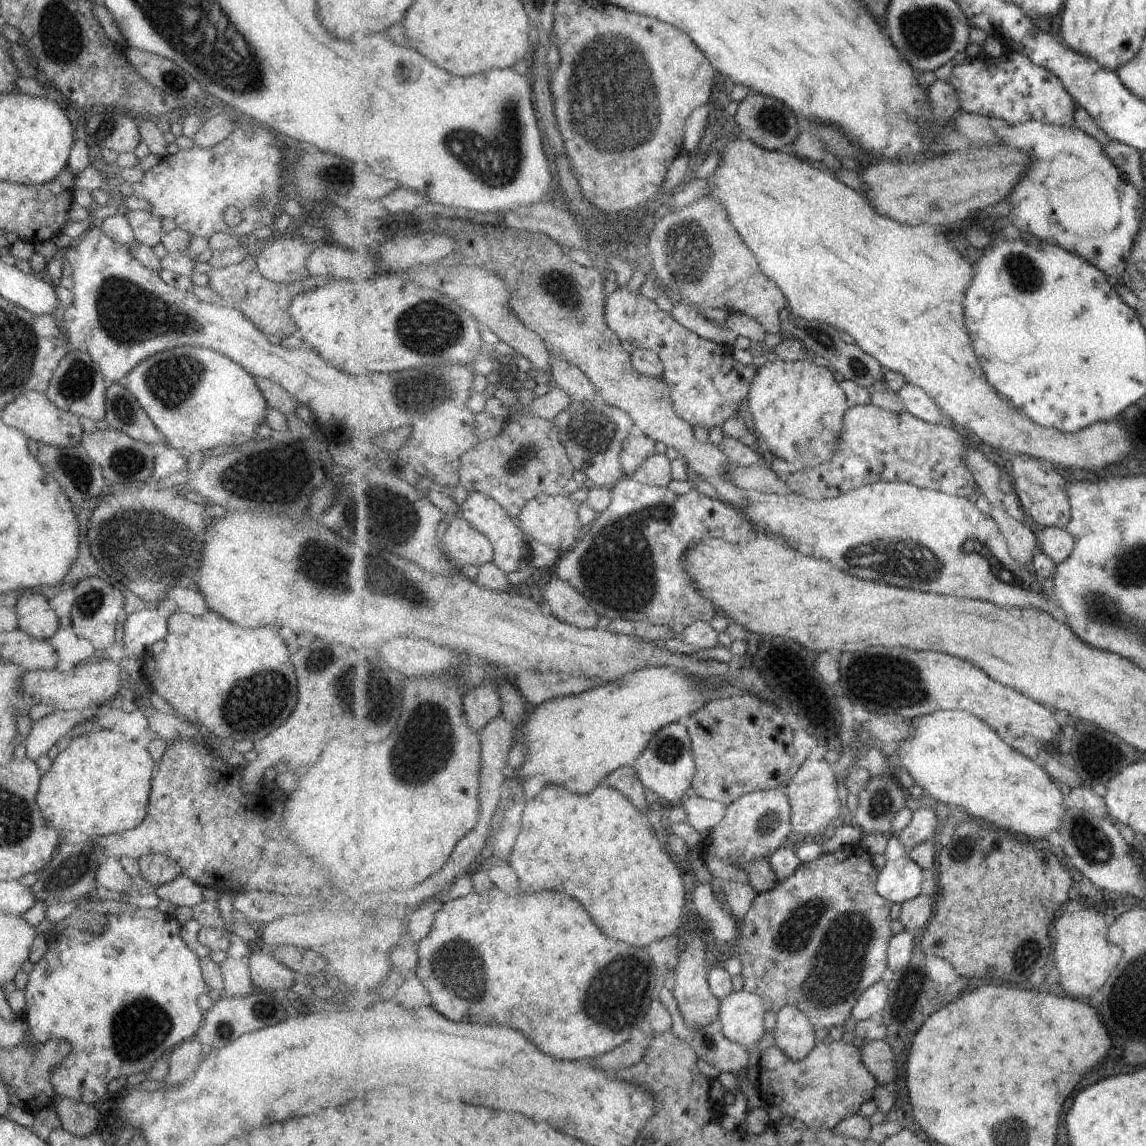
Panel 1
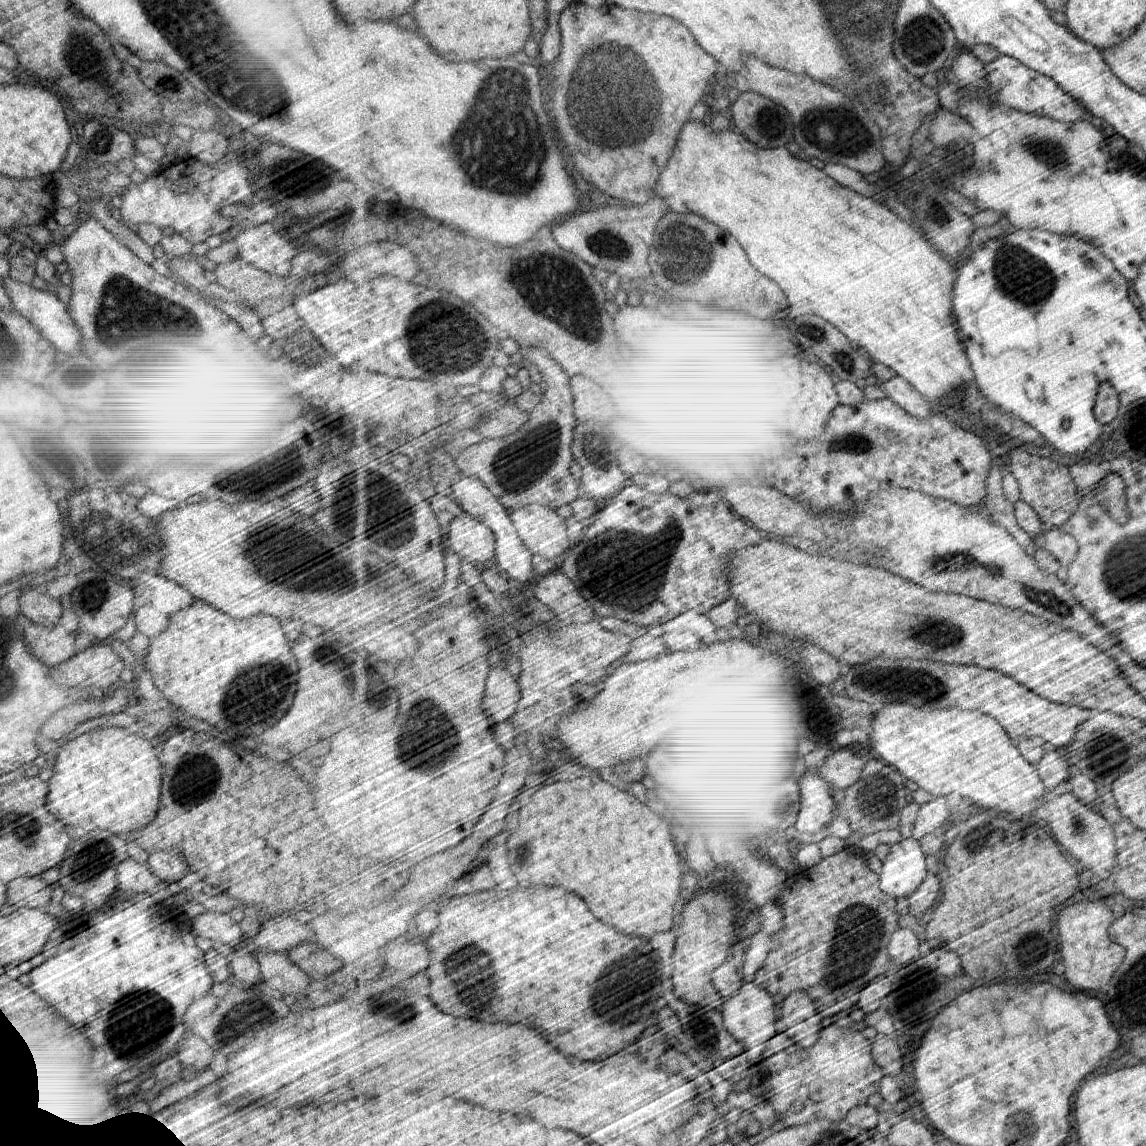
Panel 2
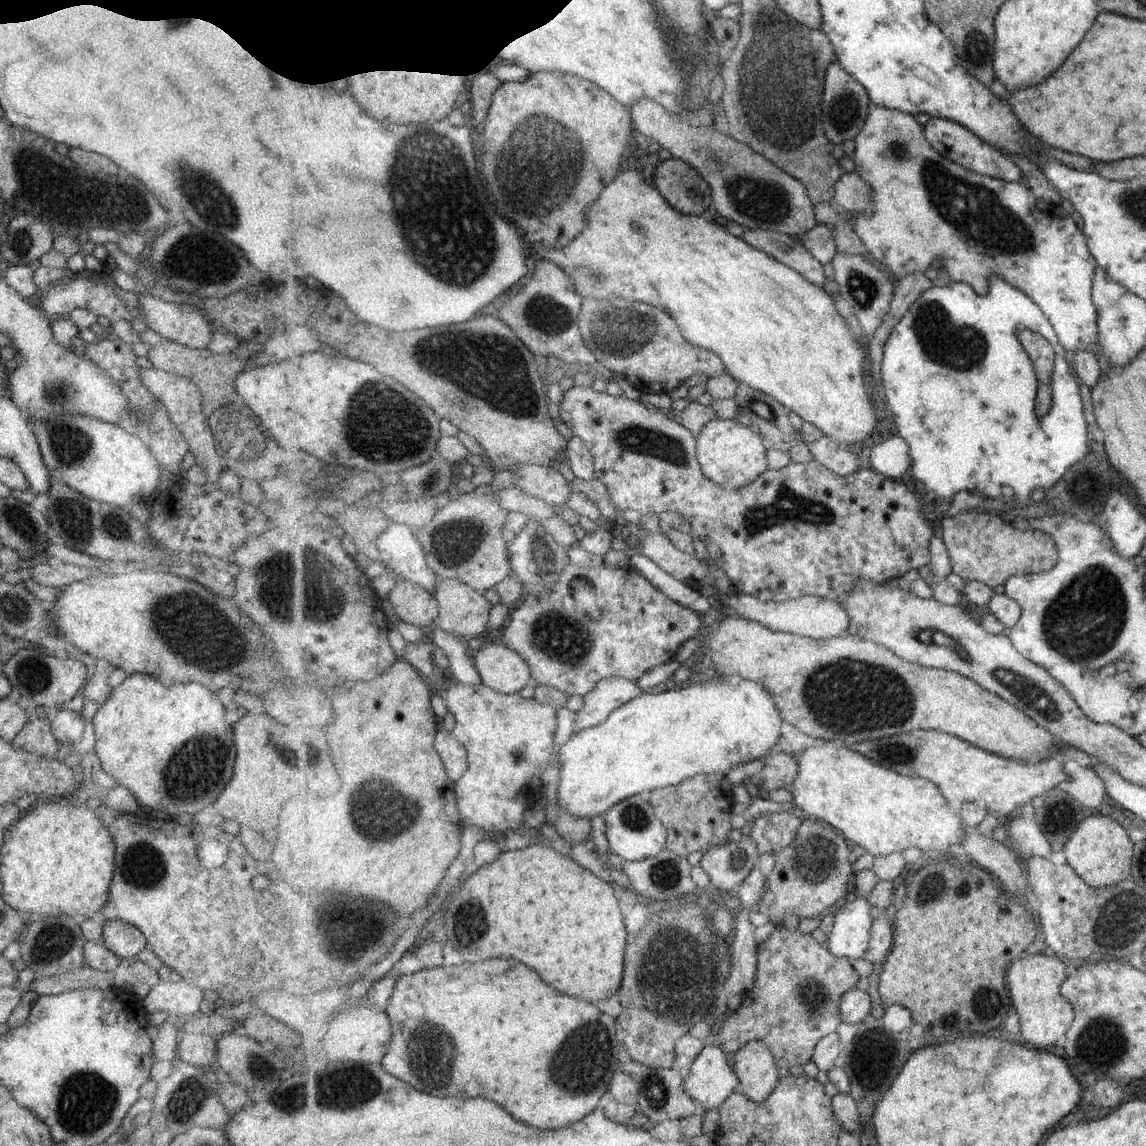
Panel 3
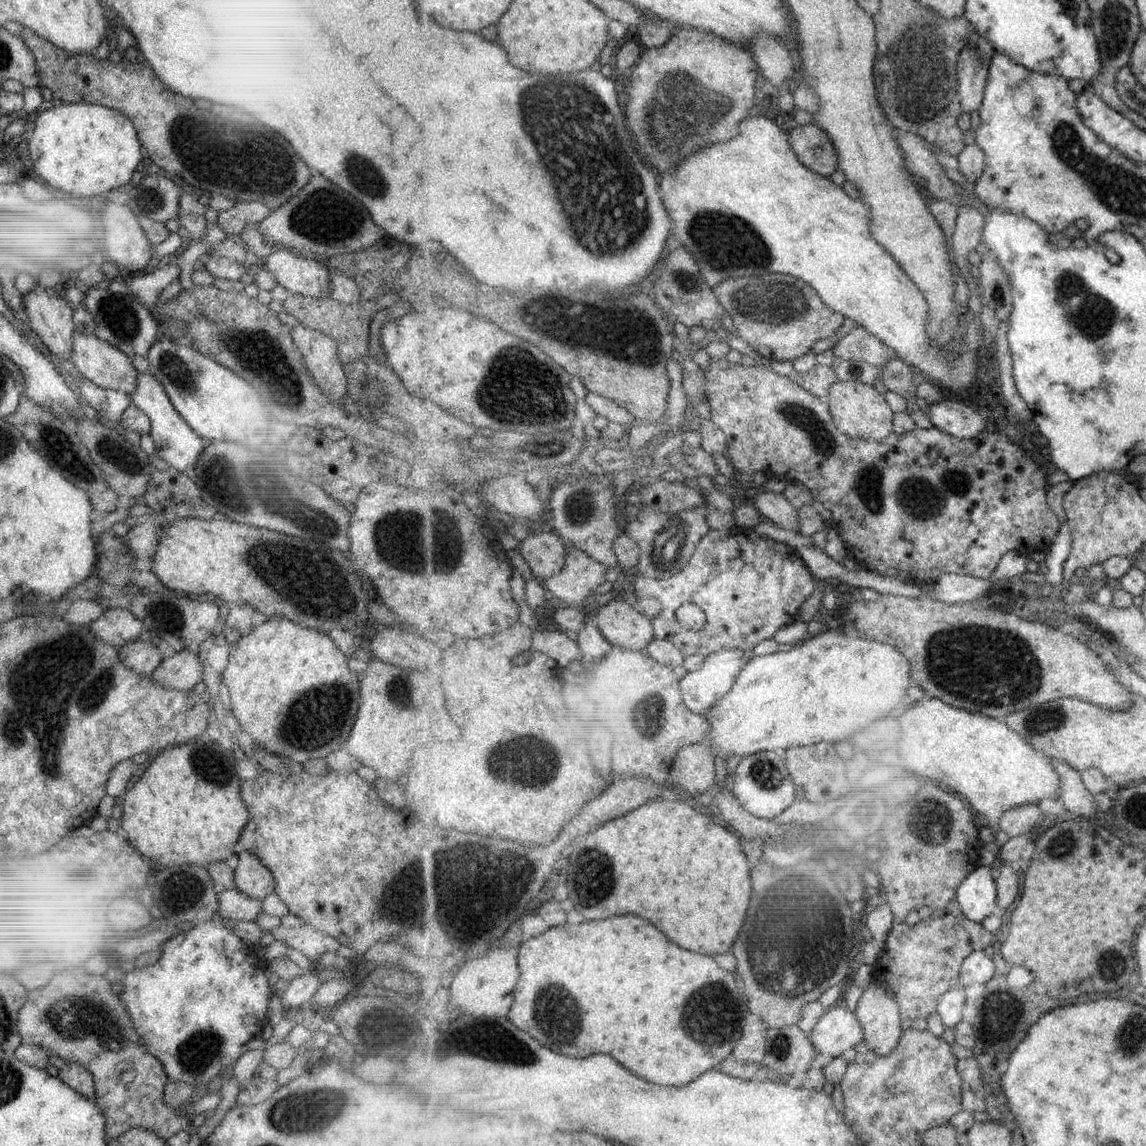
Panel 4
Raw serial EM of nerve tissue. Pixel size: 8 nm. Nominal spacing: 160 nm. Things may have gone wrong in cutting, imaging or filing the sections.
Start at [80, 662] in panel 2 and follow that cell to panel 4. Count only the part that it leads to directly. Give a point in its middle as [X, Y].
[180, 673]

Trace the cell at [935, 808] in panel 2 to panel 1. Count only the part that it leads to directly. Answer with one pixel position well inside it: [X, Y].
[921, 830]

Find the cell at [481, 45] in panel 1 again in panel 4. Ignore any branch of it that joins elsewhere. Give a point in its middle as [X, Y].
[552, 29]

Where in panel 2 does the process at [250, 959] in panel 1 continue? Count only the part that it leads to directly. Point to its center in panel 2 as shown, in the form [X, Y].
[276, 971]

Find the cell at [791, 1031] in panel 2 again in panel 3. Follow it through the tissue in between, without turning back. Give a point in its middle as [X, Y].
[756, 1066]

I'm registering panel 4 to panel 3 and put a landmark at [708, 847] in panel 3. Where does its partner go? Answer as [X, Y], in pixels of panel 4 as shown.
[833, 811]

